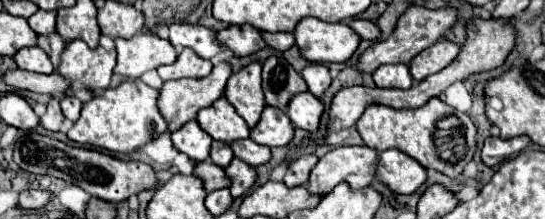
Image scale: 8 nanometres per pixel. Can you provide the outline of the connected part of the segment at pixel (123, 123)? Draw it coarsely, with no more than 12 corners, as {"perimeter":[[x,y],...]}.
{"perimeter":[[142,79],[96,93],[66,135],[130,153],[166,131]]}

